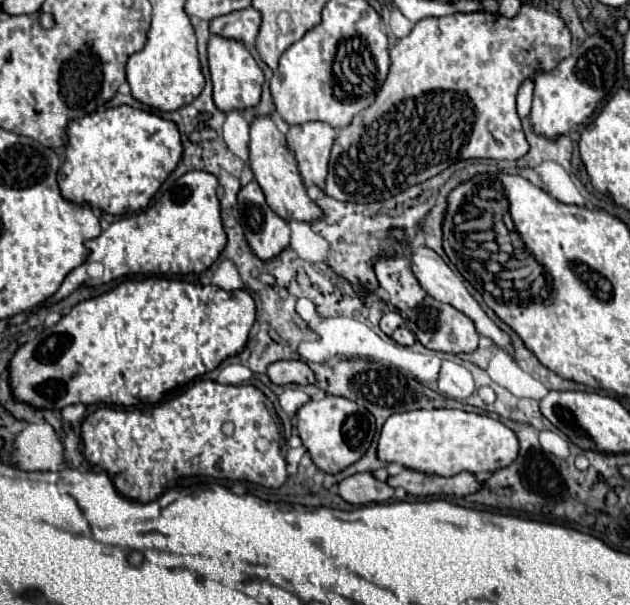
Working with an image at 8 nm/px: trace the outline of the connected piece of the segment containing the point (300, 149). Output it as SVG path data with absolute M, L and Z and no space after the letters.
M324 121L292 125L286 133L290 149L296 153L304 185L322 187L328 175L328 155L336 139L336 129Z

